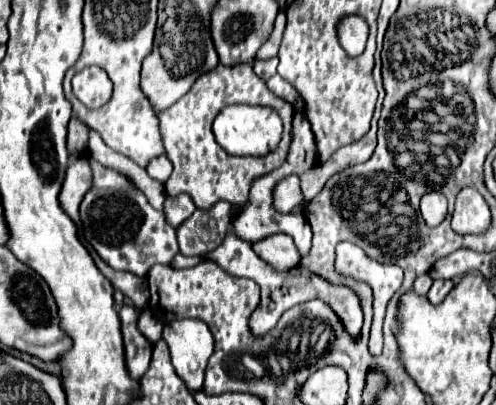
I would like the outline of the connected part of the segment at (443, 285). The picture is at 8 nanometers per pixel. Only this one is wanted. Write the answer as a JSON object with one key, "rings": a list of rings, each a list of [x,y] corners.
{"rings":[[[433,280],[433,286],[431,286],[427,298],[429,298],[433,304],[439,304],[439,302],[449,294],[451,288],[453,288],[453,280]]]}

